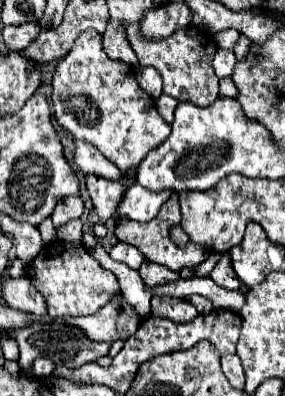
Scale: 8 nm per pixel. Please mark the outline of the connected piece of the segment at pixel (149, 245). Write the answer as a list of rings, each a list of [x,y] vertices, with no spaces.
[[[171,194],[169,200],[161,206],[157,218],[153,218],[147,224],[137,224],[137,222],[119,222],[115,228],[115,236],[119,242],[127,242],[135,248],[141,250],[141,254],[155,264],[167,266],[169,270],[179,272],[181,268],[195,268],[201,262],[205,262],[211,254],[211,250],[207,246],[195,246],[195,244],[185,244],[185,246],[177,246],[175,242],[171,242],[171,228],[177,226],[181,222],[181,212],[179,212],[179,194]]]

